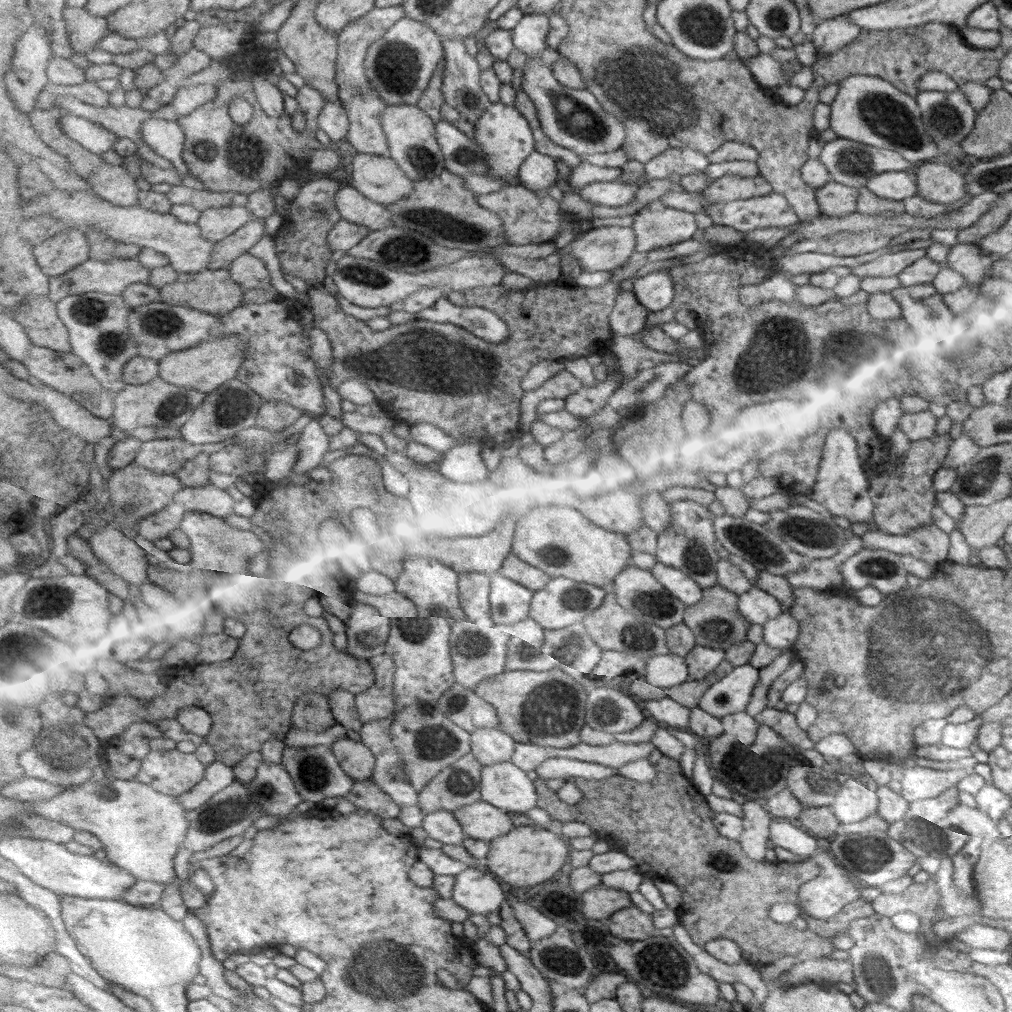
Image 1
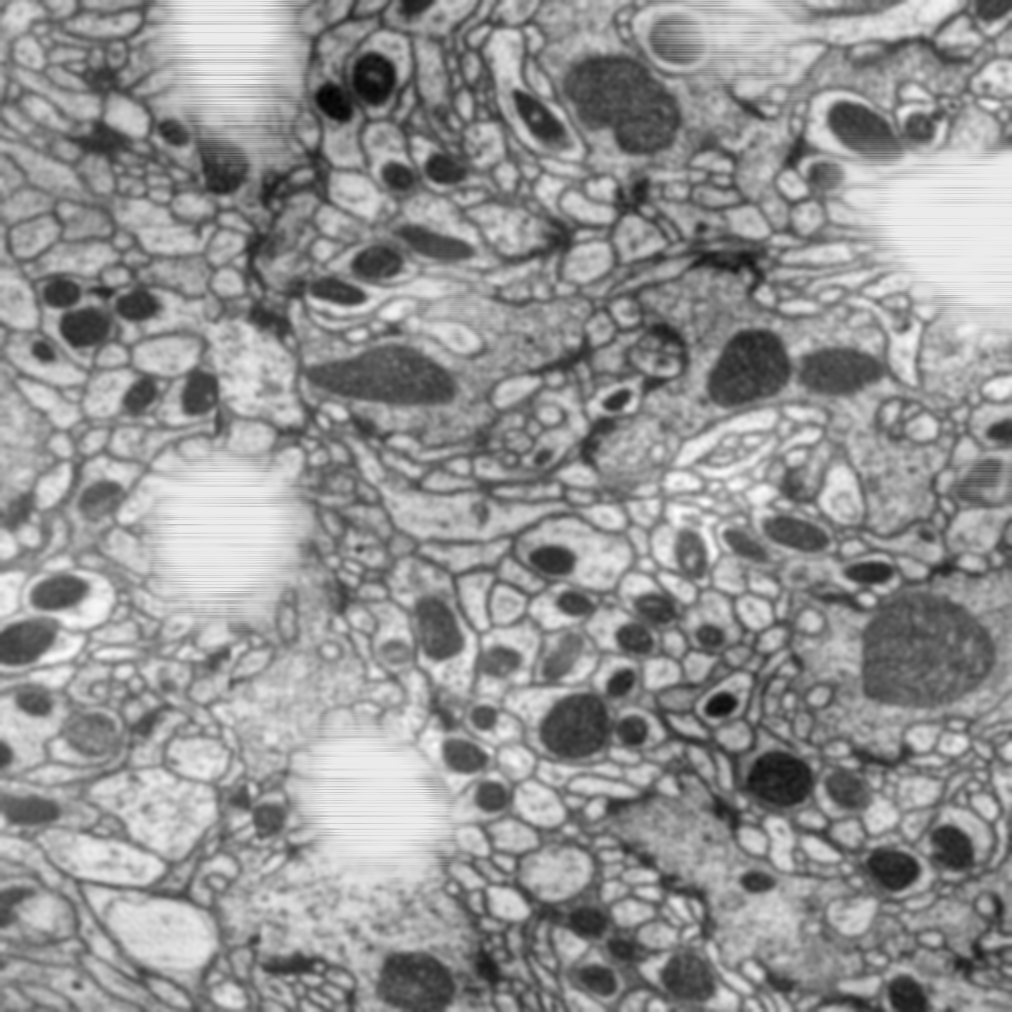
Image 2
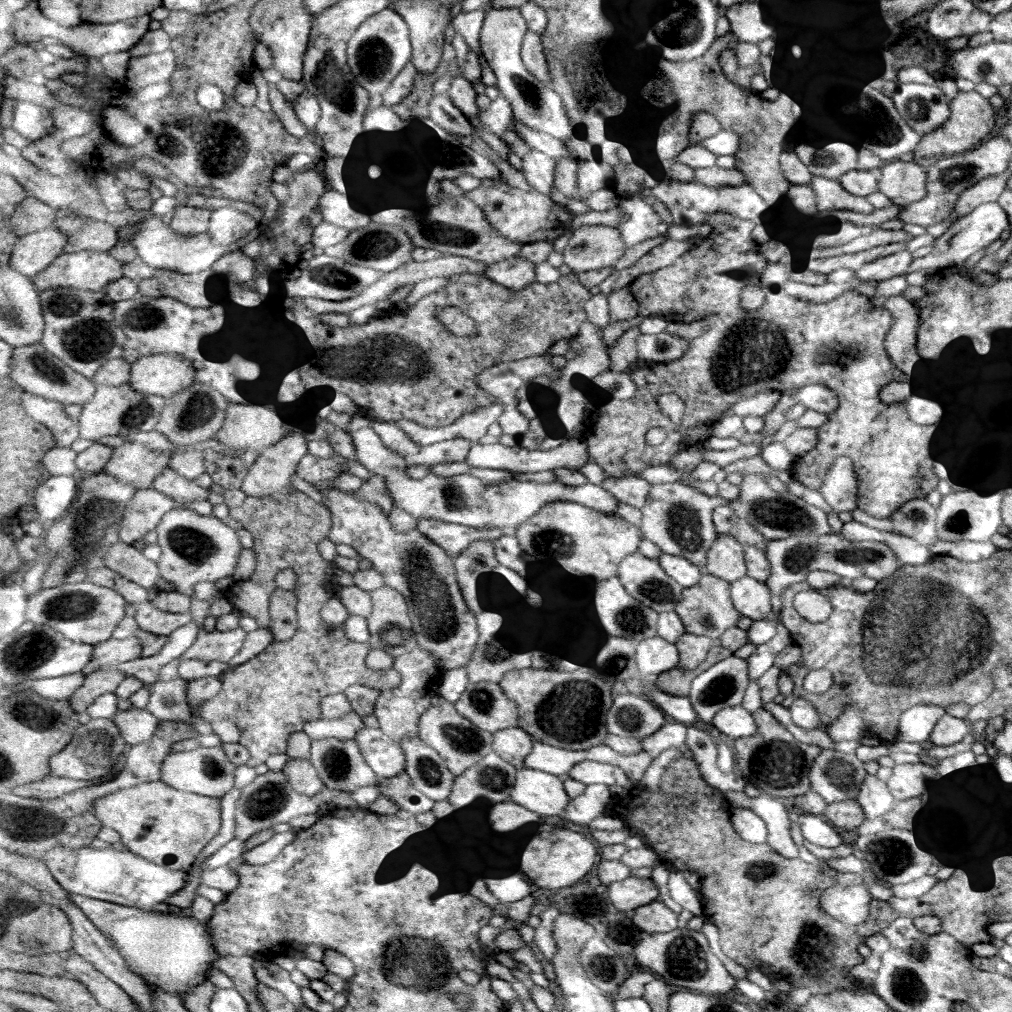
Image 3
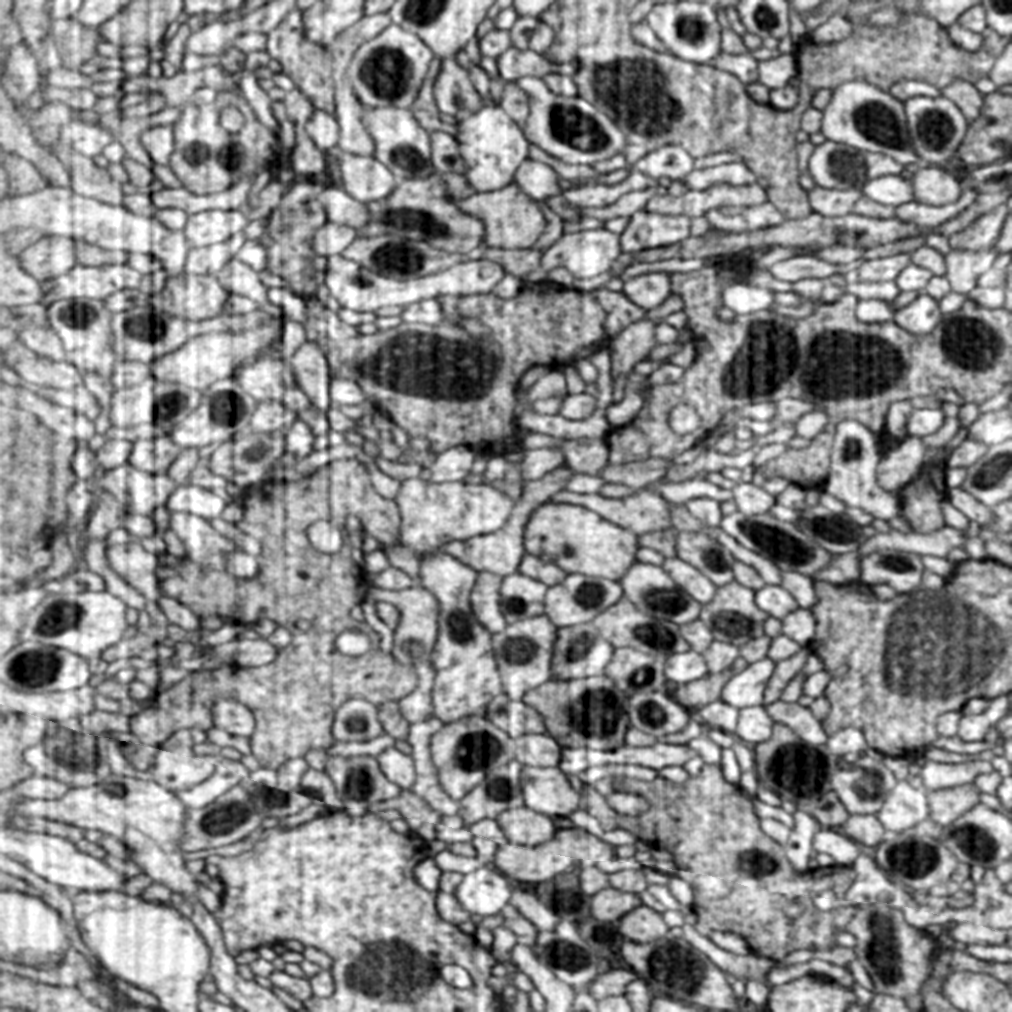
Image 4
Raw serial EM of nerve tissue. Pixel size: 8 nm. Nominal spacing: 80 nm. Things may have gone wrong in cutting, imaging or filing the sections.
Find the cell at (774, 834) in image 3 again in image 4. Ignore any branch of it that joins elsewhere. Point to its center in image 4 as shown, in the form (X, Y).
(797, 848)

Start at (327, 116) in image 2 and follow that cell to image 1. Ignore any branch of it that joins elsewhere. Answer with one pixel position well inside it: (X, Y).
(363, 107)

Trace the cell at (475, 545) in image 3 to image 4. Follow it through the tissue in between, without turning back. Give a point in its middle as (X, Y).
(485, 596)

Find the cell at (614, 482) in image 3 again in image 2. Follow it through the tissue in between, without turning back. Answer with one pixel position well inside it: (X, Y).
(646, 513)

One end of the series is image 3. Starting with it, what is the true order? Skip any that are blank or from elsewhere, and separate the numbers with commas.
3, 2, 1, 4

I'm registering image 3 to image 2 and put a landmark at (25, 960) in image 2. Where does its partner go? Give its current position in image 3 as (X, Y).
(26, 975)

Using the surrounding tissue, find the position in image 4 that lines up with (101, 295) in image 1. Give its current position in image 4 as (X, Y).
(91, 298)

